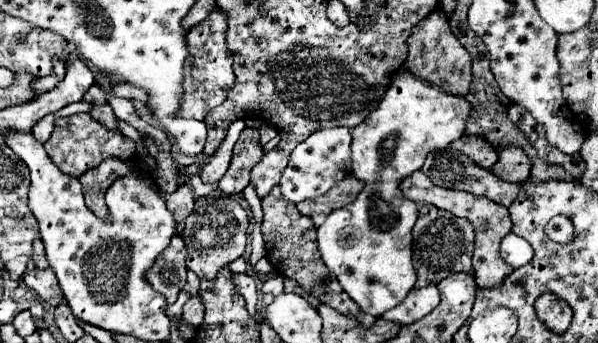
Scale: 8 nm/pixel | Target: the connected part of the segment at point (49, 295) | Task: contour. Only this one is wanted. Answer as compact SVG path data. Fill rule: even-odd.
M34 269L34 271L26 271L24 273L24 281L26 283L32 283L32 281L38 281L40 277L40 289L34 289L36 295L46 301L48 305L56 307L64 301L64 295L60 293L60 285L56 281L56 275L52 273L52 269Z

